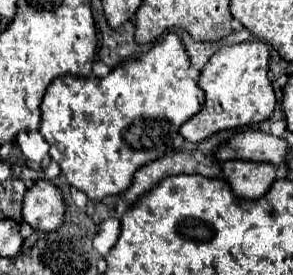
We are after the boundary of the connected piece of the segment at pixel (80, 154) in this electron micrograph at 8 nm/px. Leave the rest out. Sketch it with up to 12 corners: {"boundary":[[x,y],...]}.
{"boundary":[[167,33],[57,77],[39,133],[71,187],[121,195],[205,105]]}

